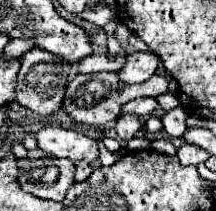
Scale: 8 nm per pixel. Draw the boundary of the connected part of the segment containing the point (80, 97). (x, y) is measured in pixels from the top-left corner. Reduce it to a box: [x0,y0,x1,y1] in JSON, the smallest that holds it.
[64,71,170,127]

